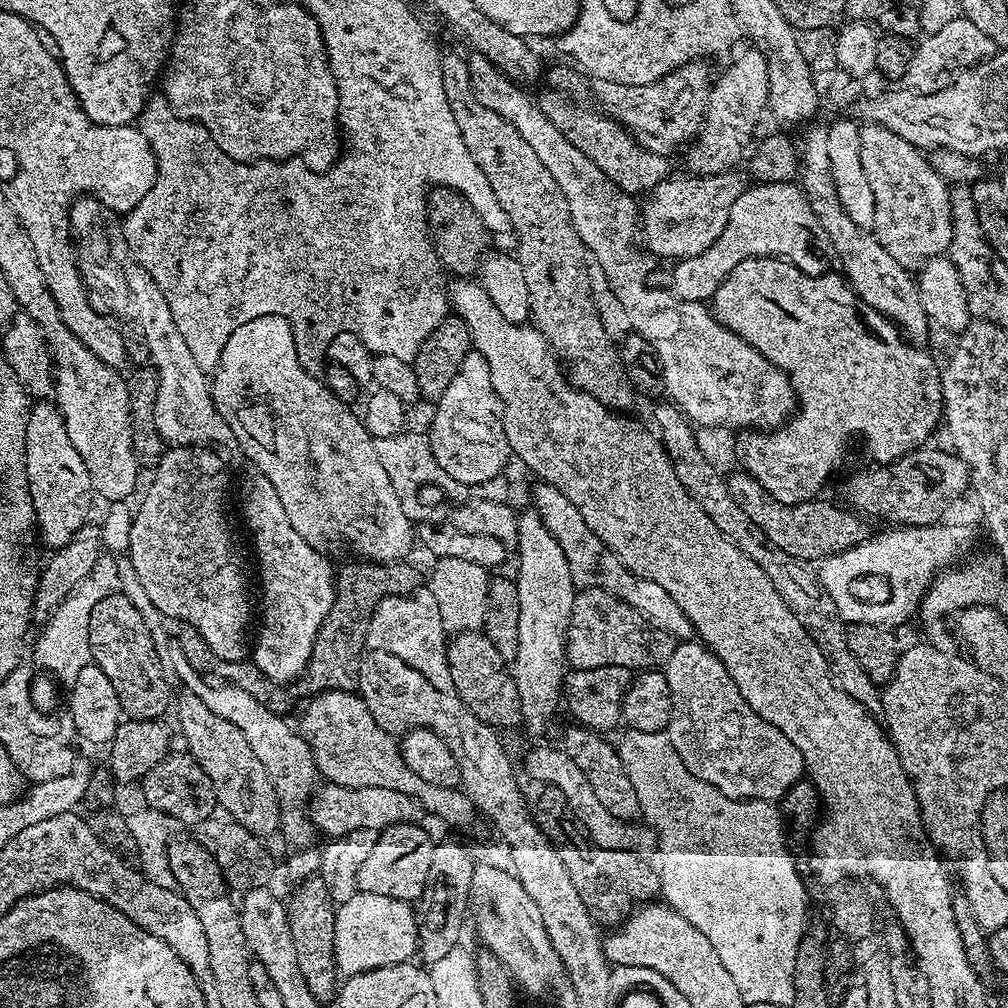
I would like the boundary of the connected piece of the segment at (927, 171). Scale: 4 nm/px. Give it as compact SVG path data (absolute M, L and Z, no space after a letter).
M864 122L858 128L860 139L860 158L862 174L870 186L870 194L874 196L874 218L871 231L874 238L884 247L886 254L903 266L919 265L925 260L931 260L947 253L948 243L952 240L952 212L950 190L946 181L927 159L919 156L908 141L894 134L880 124Z

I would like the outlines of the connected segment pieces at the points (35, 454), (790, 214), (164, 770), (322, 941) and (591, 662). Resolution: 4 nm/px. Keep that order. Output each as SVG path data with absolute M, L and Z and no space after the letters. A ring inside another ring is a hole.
M36 402L29 407L28 421L26 422L26 478L33 506L36 507L36 528L38 536L44 539L48 550L55 550L66 546L74 538L79 528L85 527L88 516L88 507L94 501L92 483L86 474L86 466L74 450L70 442L70 434L66 434L64 419L55 403Z
M756 182L745 187L744 192L732 204L728 211L728 217L735 221L737 232L747 237L751 252L757 252L759 256L774 256L787 258L789 261L798 262L799 268L810 276L819 276L825 271L824 260L820 256L808 257L812 252L812 232L808 229L810 225L810 213L808 205L799 191L788 193L789 185L784 182Z
M173 751L158 762L138 781L138 789L144 795L143 803L149 808L171 816L173 821L184 824L204 824L218 812L216 791L206 778L206 770L187 751Z
M309 878L287 901L290 934L298 950L298 966L310 994L321 1002L335 1001L338 996L338 967L336 965L336 908L323 879Z
M595 590L577 595L574 607L568 618L566 633L566 660L573 669L578 668L605 668L618 666L622 670L648 670L653 667L656 656L665 655L664 648L652 637L653 629L642 619L637 609L631 608L623 600L617 600L615 595L604 590Z

